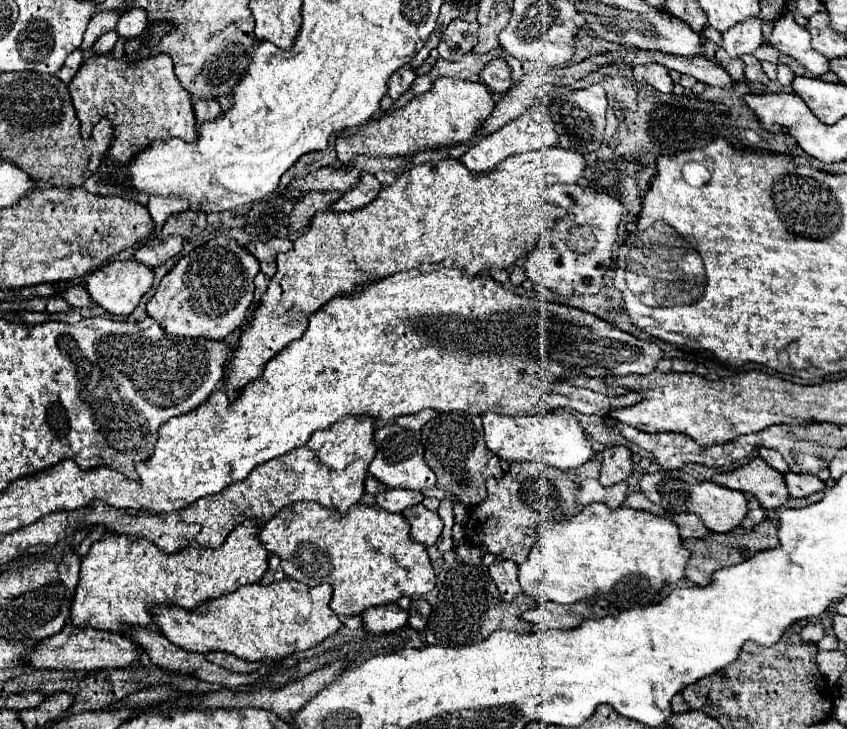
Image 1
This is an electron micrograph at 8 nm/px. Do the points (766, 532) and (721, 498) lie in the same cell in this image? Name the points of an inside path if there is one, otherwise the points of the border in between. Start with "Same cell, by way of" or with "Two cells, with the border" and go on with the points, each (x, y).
Two cells, with the border (710, 532), (722, 534), (730, 533), (733, 532), (735, 529), (738, 529), (742, 525)

